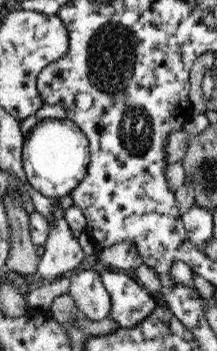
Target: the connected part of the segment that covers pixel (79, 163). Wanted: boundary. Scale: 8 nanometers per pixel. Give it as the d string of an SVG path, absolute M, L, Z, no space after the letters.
M38 119L24 135L21 159L26 183L45 197L60 198L70 195L70 191L86 175L90 162L90 143L81 128L70 119Z

